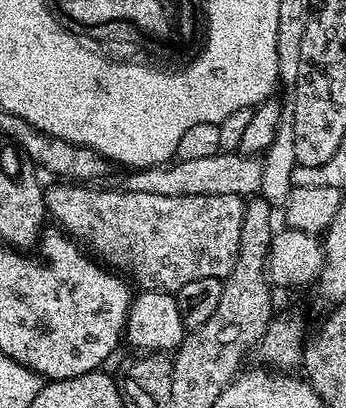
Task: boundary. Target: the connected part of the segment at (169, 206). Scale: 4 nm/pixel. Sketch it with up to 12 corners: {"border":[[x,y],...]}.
{"border":[[55,182],[50,219],[149,292],[225,278],[244,197]]}

